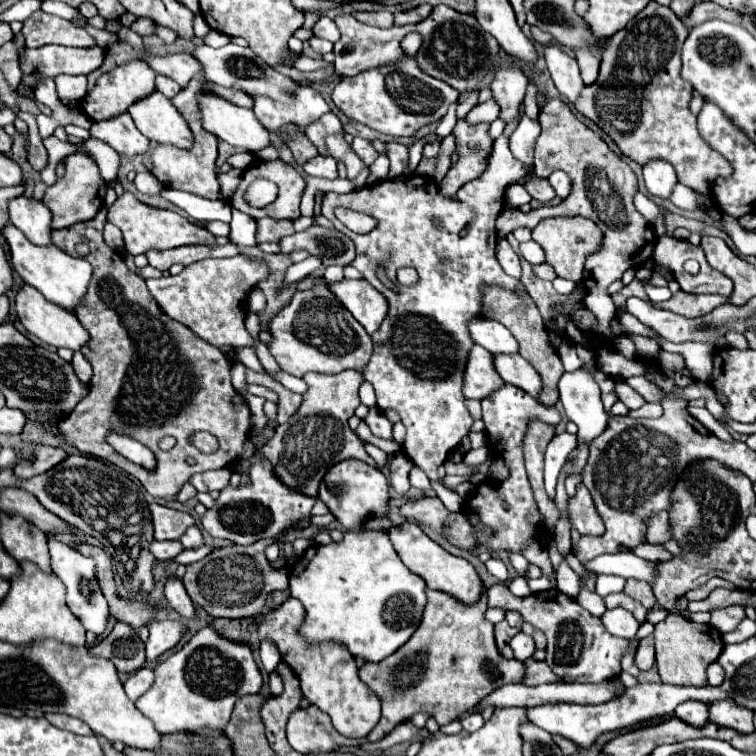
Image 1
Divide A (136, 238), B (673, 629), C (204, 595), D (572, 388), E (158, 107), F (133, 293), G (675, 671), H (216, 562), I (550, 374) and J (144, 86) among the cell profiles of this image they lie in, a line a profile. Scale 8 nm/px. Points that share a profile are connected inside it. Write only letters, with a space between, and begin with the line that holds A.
A
B G
C H
D
E
F
I
J

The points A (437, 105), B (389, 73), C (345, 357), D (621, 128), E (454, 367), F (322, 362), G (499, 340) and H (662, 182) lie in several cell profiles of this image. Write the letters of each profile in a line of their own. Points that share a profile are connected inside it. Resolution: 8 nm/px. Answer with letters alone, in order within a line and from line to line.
A B
C F
D
E
G
H

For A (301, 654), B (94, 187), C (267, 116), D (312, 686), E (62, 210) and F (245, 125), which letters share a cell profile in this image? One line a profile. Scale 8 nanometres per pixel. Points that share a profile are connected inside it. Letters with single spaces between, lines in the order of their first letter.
A D
B E
C
F

